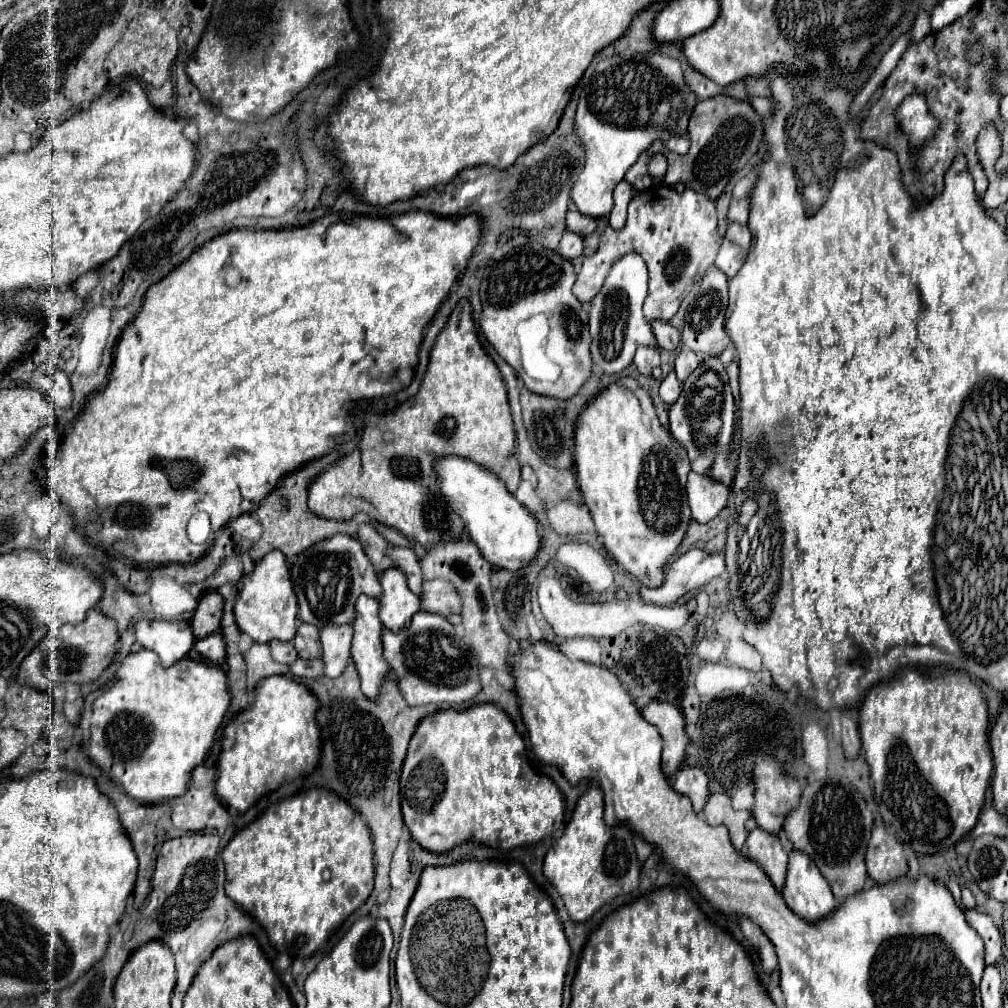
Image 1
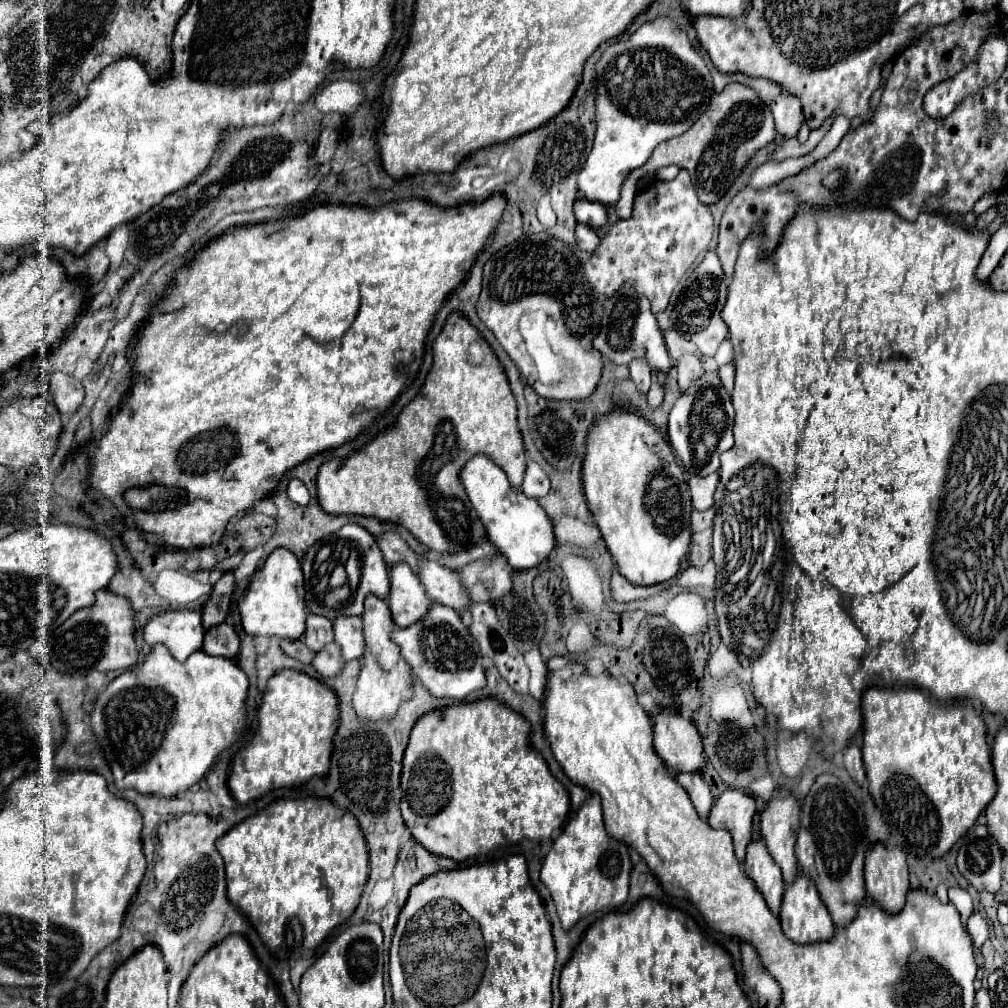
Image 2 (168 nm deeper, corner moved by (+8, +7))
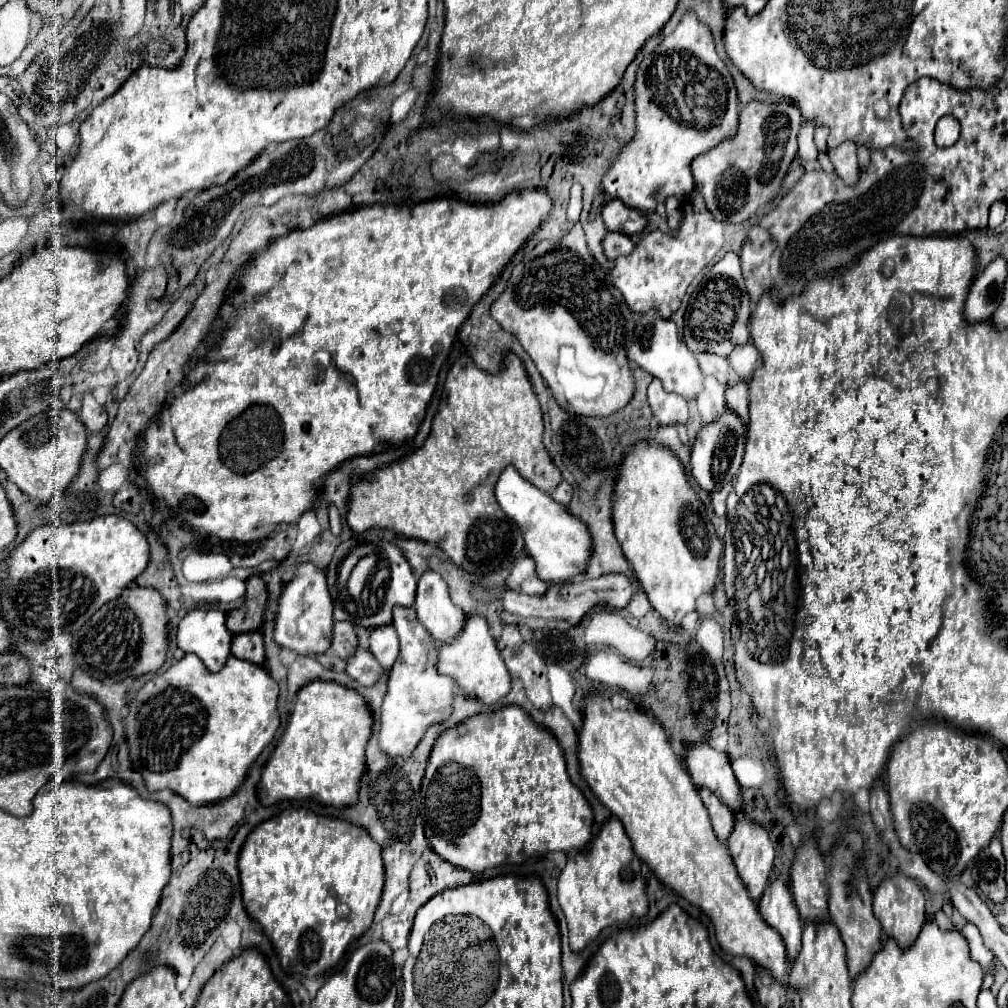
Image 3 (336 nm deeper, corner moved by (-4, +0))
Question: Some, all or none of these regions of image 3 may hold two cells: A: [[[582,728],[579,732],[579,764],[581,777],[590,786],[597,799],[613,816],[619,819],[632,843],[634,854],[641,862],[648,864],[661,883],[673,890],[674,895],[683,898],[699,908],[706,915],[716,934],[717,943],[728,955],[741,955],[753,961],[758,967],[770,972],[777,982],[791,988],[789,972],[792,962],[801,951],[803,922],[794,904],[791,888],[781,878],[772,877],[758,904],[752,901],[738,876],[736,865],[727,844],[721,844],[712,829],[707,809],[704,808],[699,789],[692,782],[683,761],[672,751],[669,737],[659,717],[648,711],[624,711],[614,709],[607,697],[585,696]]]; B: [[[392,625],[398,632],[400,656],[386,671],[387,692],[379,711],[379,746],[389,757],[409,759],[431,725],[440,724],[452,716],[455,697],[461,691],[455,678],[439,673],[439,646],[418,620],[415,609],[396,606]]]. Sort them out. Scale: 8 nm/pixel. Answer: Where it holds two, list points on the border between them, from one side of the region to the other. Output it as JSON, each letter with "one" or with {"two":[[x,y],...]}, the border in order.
{"A":{"two":[[757,904],[757,910],[763,921],[781,938],[785,947],[786,958],[790,964]]},"B":"one"}

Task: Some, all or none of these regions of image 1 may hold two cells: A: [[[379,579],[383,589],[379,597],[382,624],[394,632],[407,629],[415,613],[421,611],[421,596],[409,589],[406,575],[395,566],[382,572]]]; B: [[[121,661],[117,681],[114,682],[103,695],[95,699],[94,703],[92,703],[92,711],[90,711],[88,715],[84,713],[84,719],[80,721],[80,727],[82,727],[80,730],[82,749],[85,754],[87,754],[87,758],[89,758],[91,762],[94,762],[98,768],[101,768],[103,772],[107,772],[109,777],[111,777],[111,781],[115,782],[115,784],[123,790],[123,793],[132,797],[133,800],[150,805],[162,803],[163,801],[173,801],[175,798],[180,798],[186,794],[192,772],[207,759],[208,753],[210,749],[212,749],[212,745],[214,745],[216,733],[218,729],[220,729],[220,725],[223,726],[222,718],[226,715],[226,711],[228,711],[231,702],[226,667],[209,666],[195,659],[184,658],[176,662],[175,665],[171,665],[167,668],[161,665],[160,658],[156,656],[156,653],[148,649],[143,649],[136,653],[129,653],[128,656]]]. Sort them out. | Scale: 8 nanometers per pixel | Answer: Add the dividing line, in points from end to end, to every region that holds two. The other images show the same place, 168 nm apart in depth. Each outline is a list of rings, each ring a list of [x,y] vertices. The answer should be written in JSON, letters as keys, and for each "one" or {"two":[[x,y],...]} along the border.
{"A":"one","B":"one"}

